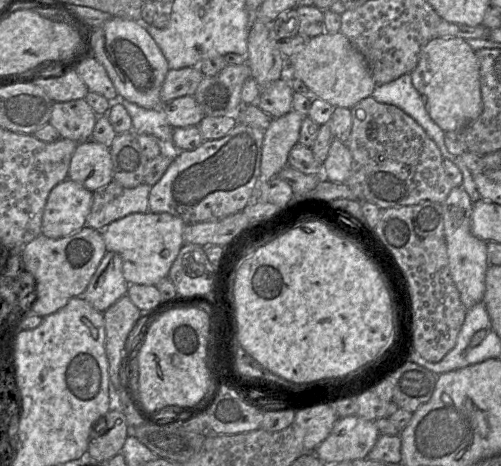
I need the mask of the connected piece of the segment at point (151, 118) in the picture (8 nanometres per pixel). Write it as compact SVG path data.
M118 96L114 102L120 102L132 119L132 131L135 134L149 134L160 141L165 141L168 147L173 144L174 128L168 123L165 113L160 109L146 109Z

